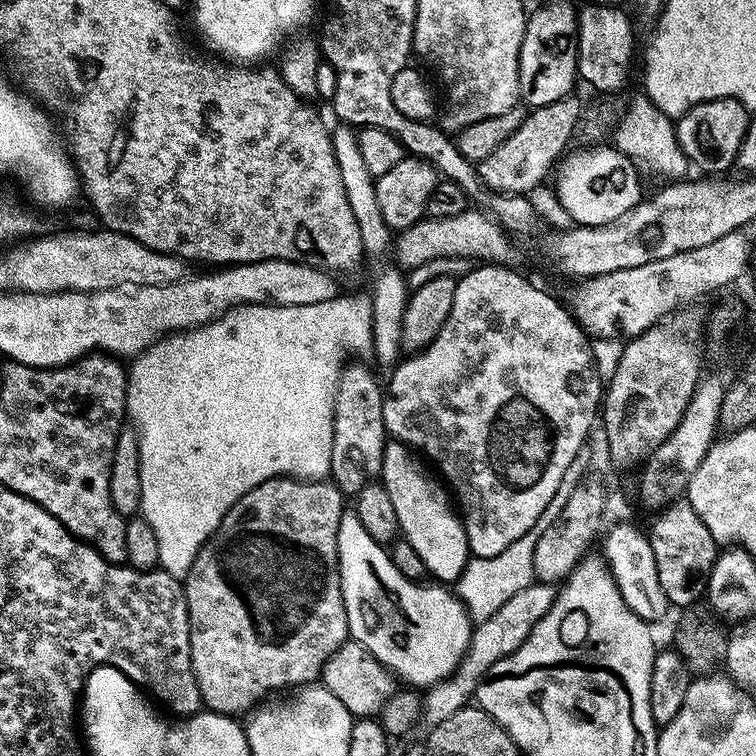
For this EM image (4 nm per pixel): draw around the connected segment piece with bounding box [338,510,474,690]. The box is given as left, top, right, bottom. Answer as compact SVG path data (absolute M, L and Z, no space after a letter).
M346 510L338 526L338 558L340 559L340 585L342 598L346 606L348 634L359 642L378 662L383 664L393 677L405 680L405 685L416 690L424 690L441 680L447 680L468 648L468 640L472 637L473 621L468 618L468 611L447 587L435 583L408 580L394 566L389 549L378 543L370 534L366 534L366 526L358 522L355 510Z

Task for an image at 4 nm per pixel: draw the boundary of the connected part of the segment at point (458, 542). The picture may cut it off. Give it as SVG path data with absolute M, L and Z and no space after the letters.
M385 443L379 479L390 494L390 502L394 502L403 539L418 550L418 558L422 558L433 577L437 576L437 581L455 582L470 559L464 522L454 507L449 489L431 471L424 472L423 466L411 455L415 456L406 444Z

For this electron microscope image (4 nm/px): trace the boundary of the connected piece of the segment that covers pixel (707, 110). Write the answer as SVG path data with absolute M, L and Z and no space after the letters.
M703 100L702 103L689 108L686 115L679 117L676 124L676 140L680 143L679 151L687 156L693 165L701 168L704 174L720 174L729 167L735 165L736 156L740 153L740 147L744 141L744 135L748 133L750 119L749 109L736 100Z

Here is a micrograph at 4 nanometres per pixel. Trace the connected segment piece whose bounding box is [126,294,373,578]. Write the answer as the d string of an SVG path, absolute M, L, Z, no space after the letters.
M338 294L332 300L314 302L312 306L292 306L290 304L240 304L237 308L228 309L223 316L219 316L217 320L210 321L209 324L201 324L198 328L190 328L186 332L177 332L171 336L164 337L162 340L156 341L155 344L151 344L146 351L141 352L139 356L131 361L132 368L130 364L130 371L128 372L128 407L126 409L126 416L136 433L136 441L140 443L142 502L140 503L139 515L143 516L146 522L150 522L150 526L154 526L154 535L158 538L158 552L160 554L159 567L163 569L163 571L177 578L187 576L190 566L194 562L194 558L198 558L202 546L219 530L220 523L223 522L224 515L230 510L230 506L234 506L234 502L238 502L238 498L242 498L250 490L254 490L254 486L258 486L267 480L272 480L276 476L290 476L293 480L322 480L329 475L330 446L334 446L334 438L332 437L332 402L336 395L336 387L338 386L340 372L344 369L345 363L349 358L364 358L364 355L367 354L368 356L372 351L371 295L344 296L344 294Z

